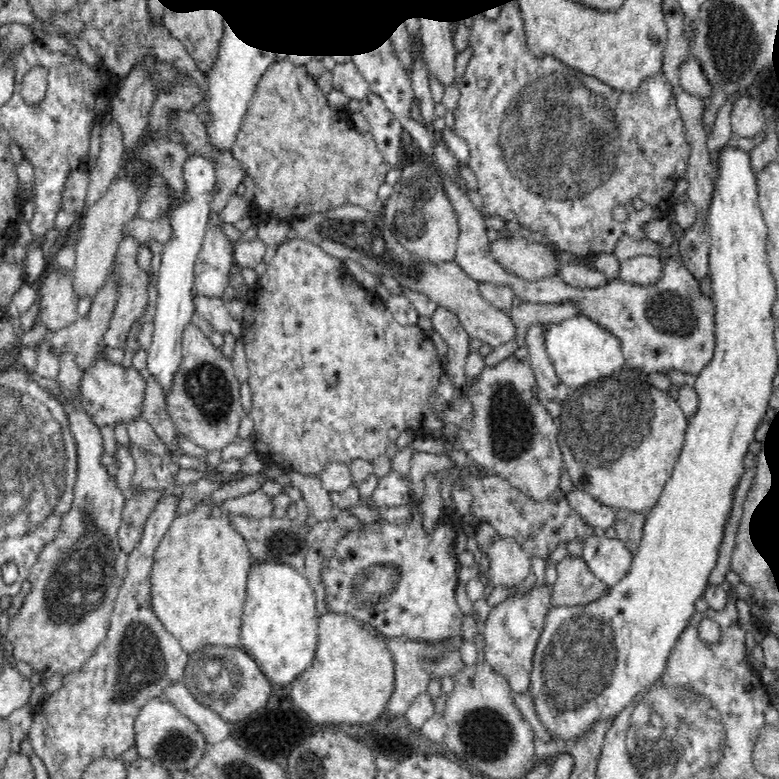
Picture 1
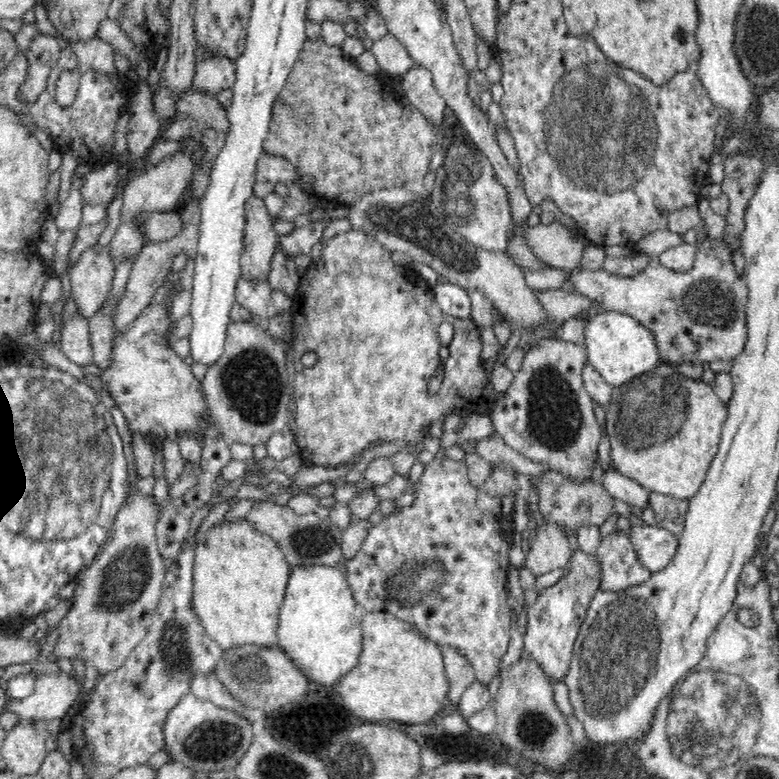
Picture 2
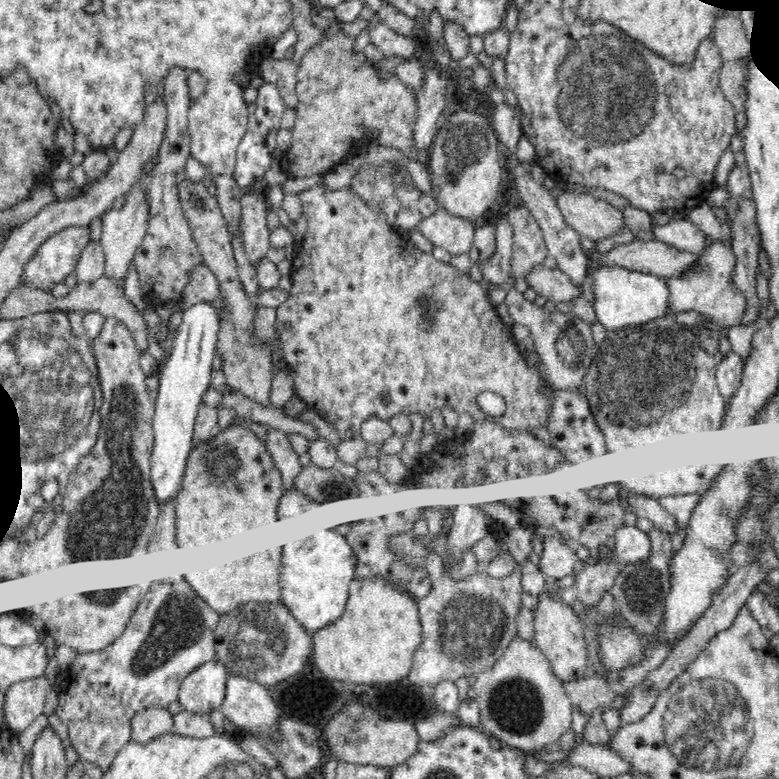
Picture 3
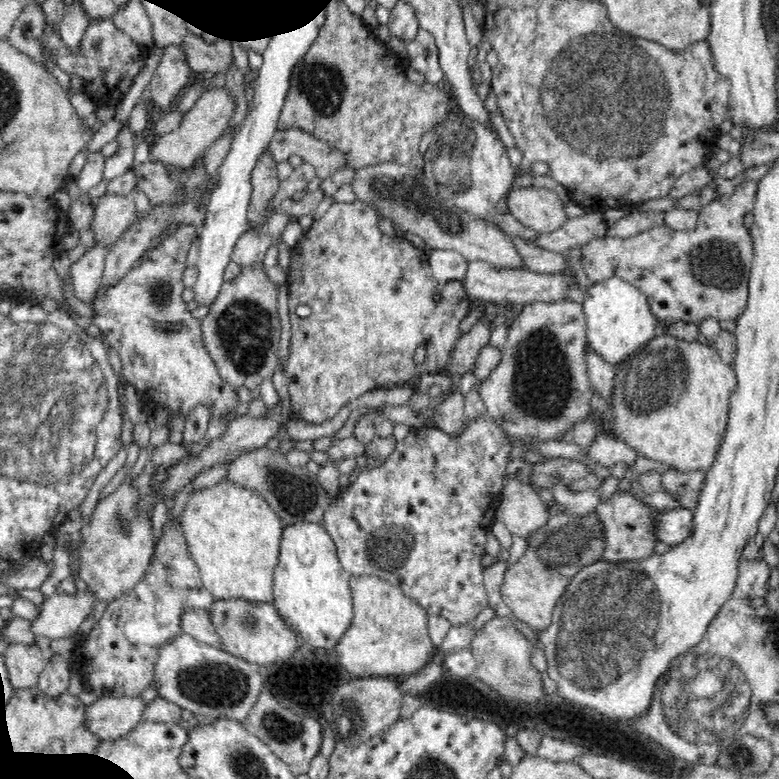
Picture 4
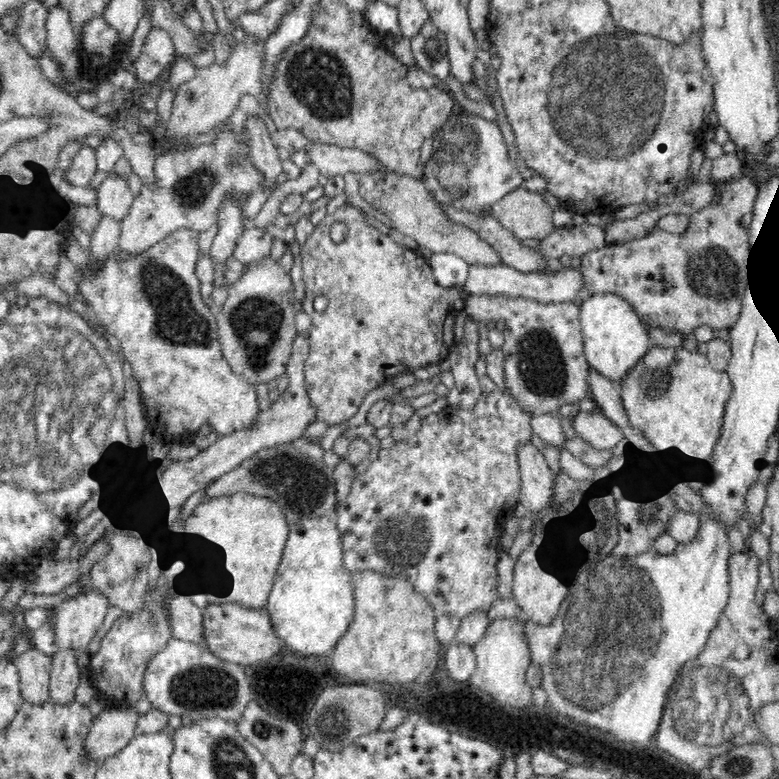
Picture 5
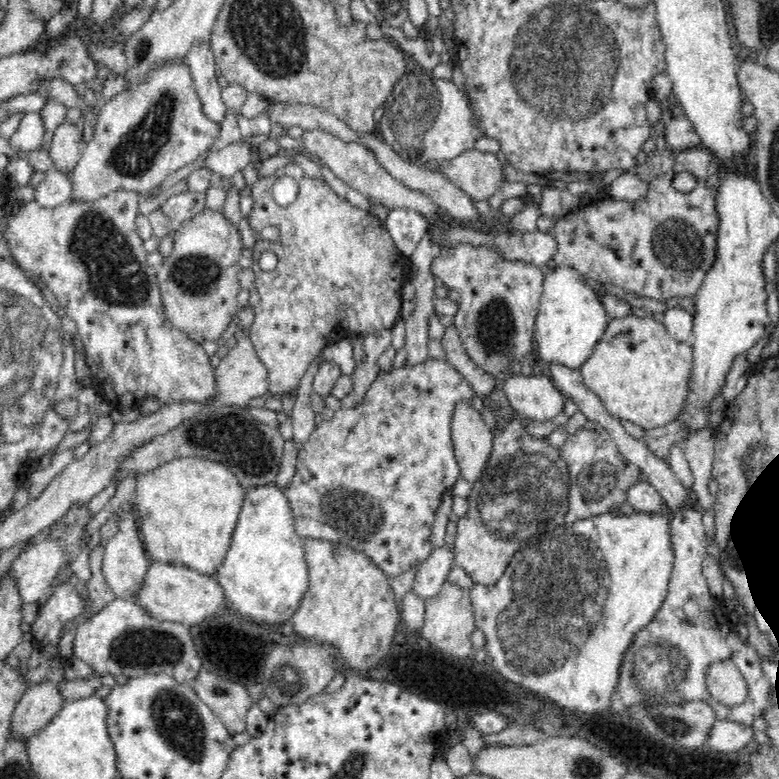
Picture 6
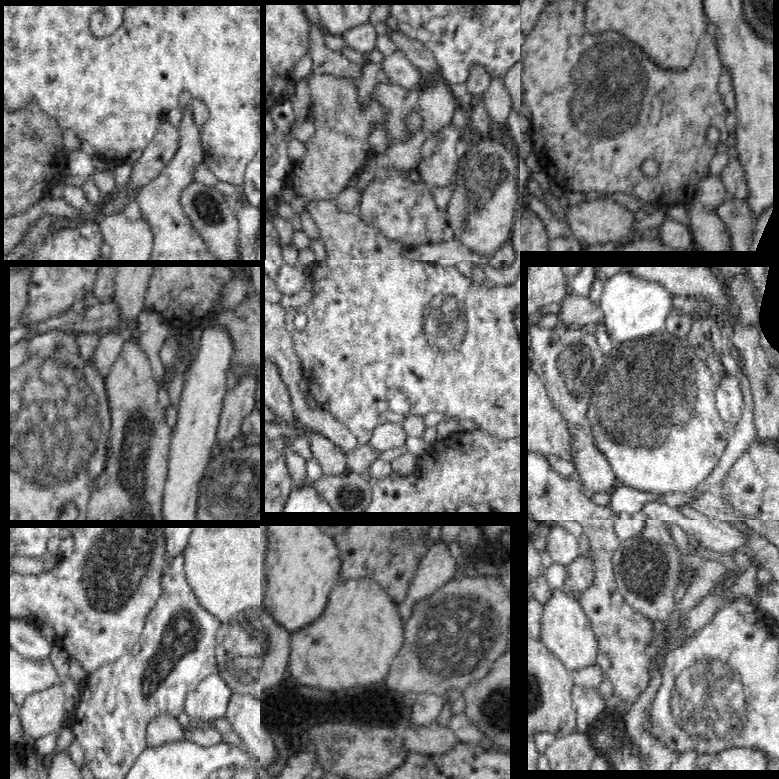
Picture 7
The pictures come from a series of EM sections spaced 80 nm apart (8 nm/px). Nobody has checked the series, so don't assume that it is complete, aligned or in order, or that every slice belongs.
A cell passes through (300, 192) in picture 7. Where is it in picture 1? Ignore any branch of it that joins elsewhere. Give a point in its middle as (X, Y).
(305, 157)

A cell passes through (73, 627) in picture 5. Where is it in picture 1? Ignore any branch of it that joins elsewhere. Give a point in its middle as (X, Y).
(13, 690)

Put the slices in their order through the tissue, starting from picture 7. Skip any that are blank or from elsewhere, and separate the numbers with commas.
7, 3, 1, 2, 4, 5, 6

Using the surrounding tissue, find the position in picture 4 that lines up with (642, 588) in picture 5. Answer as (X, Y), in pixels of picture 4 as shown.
(641, 587)

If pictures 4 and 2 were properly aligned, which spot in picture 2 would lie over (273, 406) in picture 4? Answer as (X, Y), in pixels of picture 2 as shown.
(283, 453)

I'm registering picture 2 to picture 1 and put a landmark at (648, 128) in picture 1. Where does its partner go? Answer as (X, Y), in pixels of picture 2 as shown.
(681, 127)

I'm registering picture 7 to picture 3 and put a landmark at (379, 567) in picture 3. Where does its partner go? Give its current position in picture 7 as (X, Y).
(362, 567)

